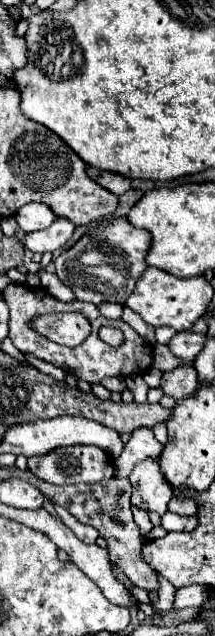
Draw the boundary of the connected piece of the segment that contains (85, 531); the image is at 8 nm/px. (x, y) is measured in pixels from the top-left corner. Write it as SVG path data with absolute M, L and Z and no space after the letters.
M55 505L55 509L57 509L57 515L59 515L59 519L63 521L63 525L67 525L81 541L85 541L85 543L95 543L95 539L99 537L99 533L91 527L91 525L85 525L85 523L79 523L79 519L75 519L73 515L69 515L63 507L59 507L59 505Z

